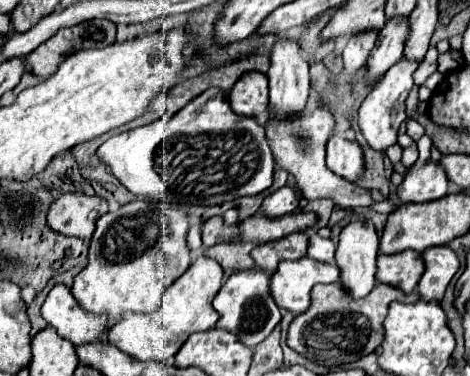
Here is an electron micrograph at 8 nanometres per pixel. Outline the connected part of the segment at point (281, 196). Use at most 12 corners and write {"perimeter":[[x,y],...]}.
{"perimeter":[[293,187],[267,195],[259,207],[265,217],[281,217],[299,207]]}

